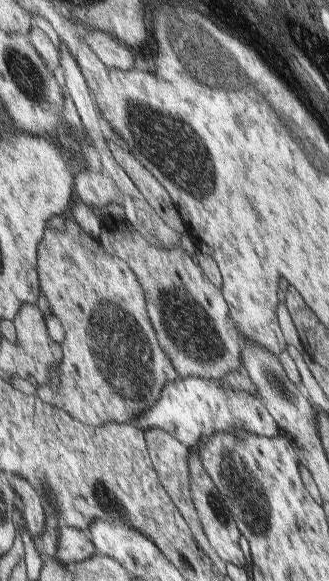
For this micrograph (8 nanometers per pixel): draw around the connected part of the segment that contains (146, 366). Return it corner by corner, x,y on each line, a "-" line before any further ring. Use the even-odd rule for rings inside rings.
67,216
63,227
47,227
37,254
36,272
41,292
50,303
52,315
57,316
66,329
66,338
60,341
65,359
59,367
50,368
51,382
38,388
40,396
45,402
66,409
75,419
90,426
114,421
133,423
142,409
148,409
160,398
164,385
178,378
176,368
157,340
147,313
140,276
124,259
110,253
101,240
86,234
71,216

